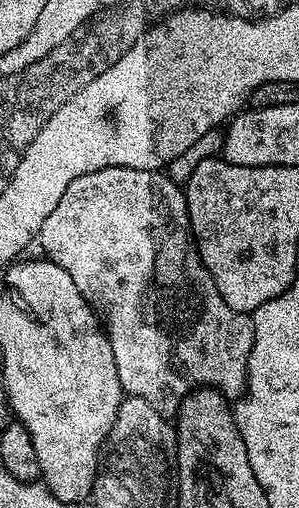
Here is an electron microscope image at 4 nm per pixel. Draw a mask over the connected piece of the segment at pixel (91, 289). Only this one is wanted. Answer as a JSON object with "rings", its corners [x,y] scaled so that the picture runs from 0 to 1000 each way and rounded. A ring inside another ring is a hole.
{"rings":[[[371,327],[341,331],[328,339],[301,339],[261,346],[221,378],[207,378],[207,394],[154,425],[127,463],[127,484],[137,484],[144,506],[164,516],[194,520],[234,535],[234,551],[261,565],[261,575],[321,612],[344,644],[348,656],[368,669],[368,693],[381,693],[381,717],[395,724],[395,748],[418,778],[472,783],[502,795],[528,813],[552,819],[585,819],[602,811],[602,799],[619,783],[659,764],[706,764],[732,768],[753,783],[789,787],[819,774],[829,758],[829,711],[836,709],[836,685],[849,677],[849,646],[843,628],[826,618],[803,618],[776,610],[756,591],[742,591],[742,575],[716,559],[702,535],[669,510],[669,498],[656,494],[656,480],[642,465],[642,445],[629,437],[629,392],[619,376],[592,360],[579,358],[559,341],[528,335],[465,335],[462,331],[421,331],[418,327]]]}

